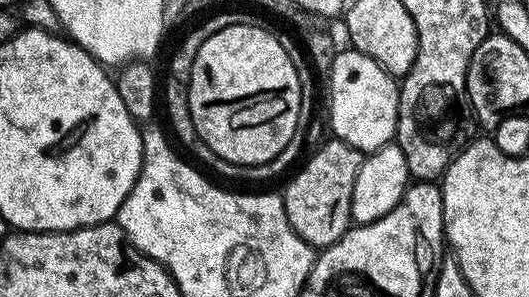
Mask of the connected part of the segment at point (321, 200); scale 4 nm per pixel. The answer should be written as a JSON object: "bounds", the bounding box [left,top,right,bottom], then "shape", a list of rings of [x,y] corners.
{"bounds":[281,140,365,251],"shape":[[[330,140],[304,163],[303,170],[281,193],[285,215],[293,231],[297,231],[305,243],[319,251],[337,243],[337,239],[344,237],[348,229],[352,228],[353,183],[365,156],[364,150],[354,149],[349,143]]]}

